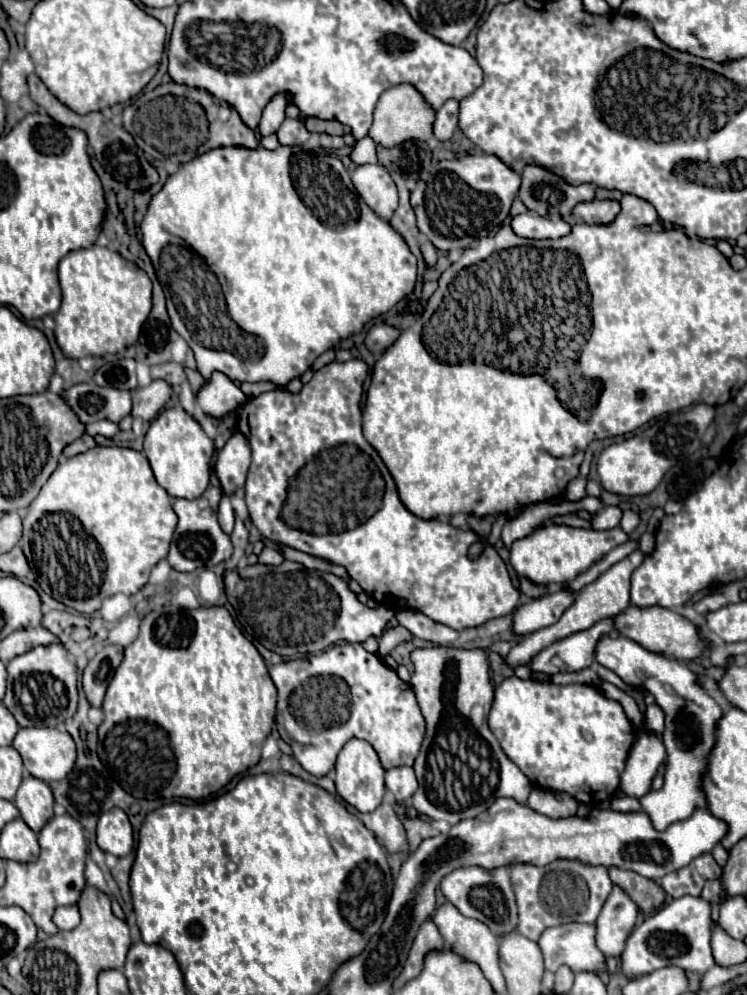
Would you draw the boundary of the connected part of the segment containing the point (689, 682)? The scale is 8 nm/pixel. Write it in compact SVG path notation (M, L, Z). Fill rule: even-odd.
M603 636L597 644L597 662L613 670L627 686L651 692L655 696L655 704L665 714L665 730L661 734L667 752L663 788L651 790L639 800L653 828L665 830L673 822L687 820L697 808L707 808L703 778L707 774L709 756L717 742L717 724L723 716L721 706L707 694L703 684L683 662L659 652L651 652L629 638L619 636L613 640Z

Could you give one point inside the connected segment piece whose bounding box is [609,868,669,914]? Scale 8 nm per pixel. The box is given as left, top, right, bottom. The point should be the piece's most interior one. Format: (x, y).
(648, 895)

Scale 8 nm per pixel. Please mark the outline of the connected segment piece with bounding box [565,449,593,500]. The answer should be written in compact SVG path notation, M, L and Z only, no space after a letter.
M587 449L584 461L580 466L579 475L573 480L573 482L569 482L569 486L567 486L567 492L565 492L565 498L567 498L567 500L581 500L583 496L586 496L587 476L590 471L592 459L593 454Z

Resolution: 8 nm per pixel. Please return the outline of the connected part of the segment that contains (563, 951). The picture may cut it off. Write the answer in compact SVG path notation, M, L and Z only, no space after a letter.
M563 924L555 928L547 928L539 938L539 948L545 958L545 968L557 972L559 966L567 964L573 972L595 972L605 968L605 958L601 956L599 948L595 946L595 926L593 924Z

